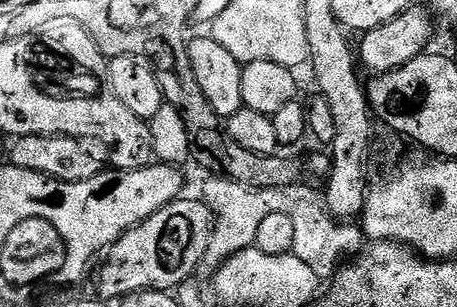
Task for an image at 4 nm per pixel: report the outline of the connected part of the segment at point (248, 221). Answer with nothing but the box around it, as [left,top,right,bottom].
[200,175,354,271]

